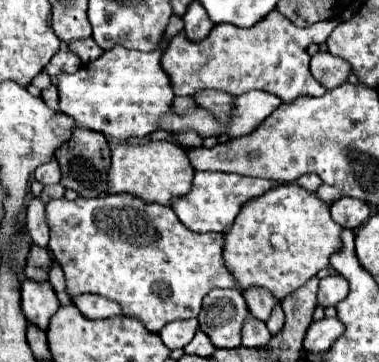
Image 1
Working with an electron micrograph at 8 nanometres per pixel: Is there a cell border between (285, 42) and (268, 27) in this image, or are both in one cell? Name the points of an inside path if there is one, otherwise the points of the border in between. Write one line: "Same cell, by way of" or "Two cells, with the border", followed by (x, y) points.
Same cell, by way of (275, 38)

